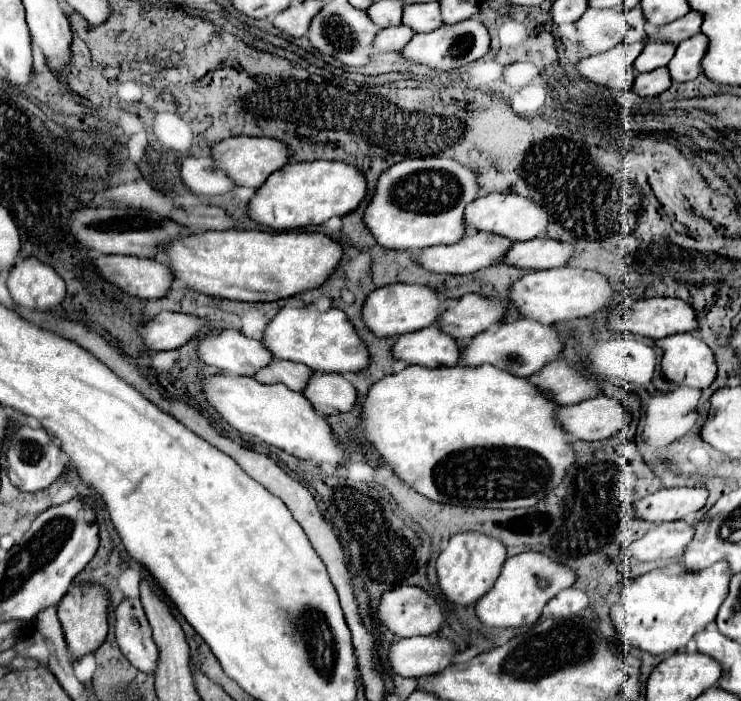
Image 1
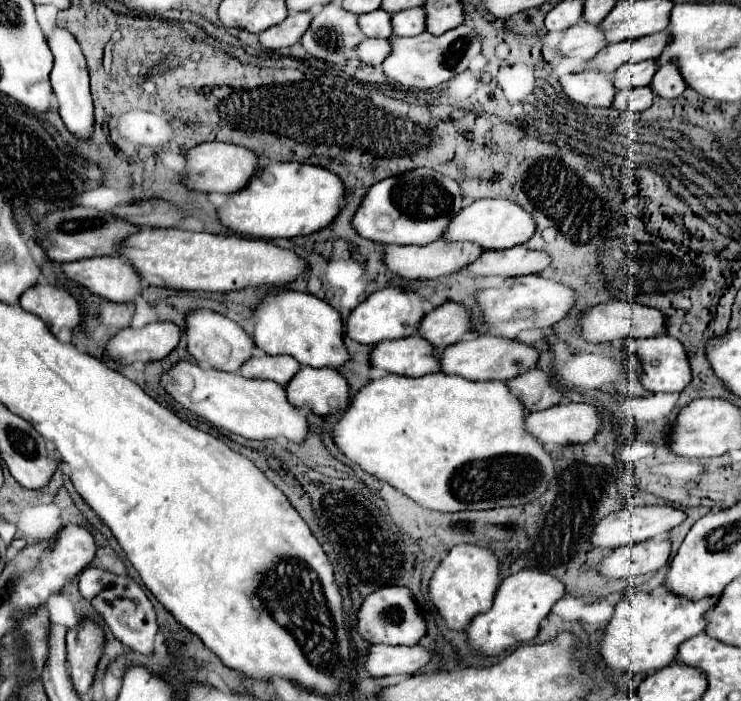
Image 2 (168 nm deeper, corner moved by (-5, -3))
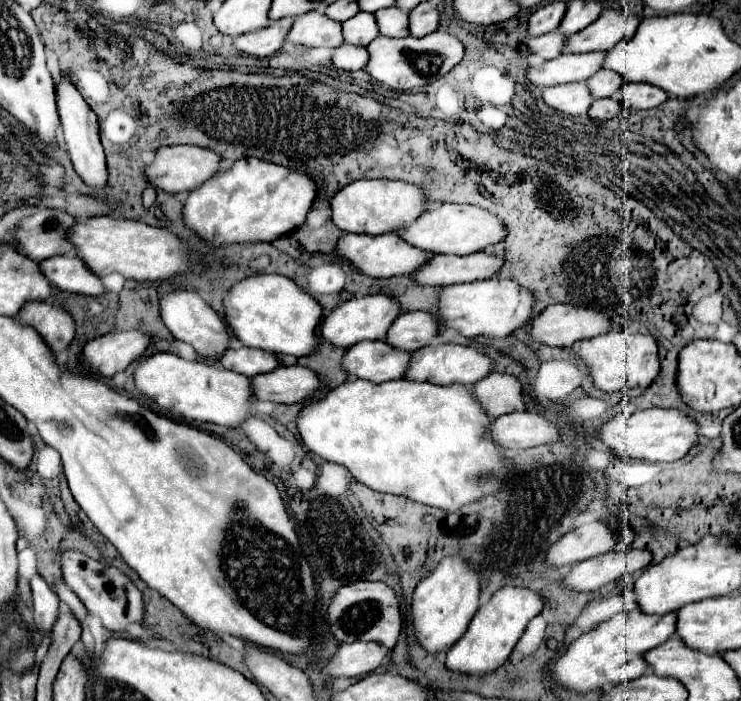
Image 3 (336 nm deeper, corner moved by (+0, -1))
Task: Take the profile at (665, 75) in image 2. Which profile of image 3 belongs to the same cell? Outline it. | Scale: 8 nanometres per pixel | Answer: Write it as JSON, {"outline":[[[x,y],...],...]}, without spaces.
{"outline":[[[625,83],[621,87],[621,99],[625,109],[653,109],[665,103],[667,97],[667,91],[651,83]]]}

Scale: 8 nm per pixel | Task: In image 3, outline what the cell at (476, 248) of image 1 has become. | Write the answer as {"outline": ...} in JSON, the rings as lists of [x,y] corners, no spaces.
{"outline":[[[345,233],[337,243],[337,253],[345,259],[349,259],[359,271],[371,277],[395,277],[395,275],[413,275],[417,273],[429,259],[435,257],[431,251],[417,249],[403,241],[399,235],[351,235]]]}

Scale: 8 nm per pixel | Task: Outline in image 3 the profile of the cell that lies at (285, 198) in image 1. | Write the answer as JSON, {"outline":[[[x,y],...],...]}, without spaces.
{"outline":[[[247,157],[235,161],[229,169],[219,171],[215,179],[209,179],[203,187],[191,191],[183,207],[183,219],[187,227],[215,245],[255,241],[271,243],[305,223],[315,197],[317,183],[311,175]]]}

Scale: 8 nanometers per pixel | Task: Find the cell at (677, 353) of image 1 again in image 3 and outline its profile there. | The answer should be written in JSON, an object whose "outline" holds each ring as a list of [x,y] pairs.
{"outline":[[[611,329],[605,335],[579,341],[571,347],[589,367],[595,387],[613,393],[625,389],[641,389],[645,391],[659,375],[659,347],[653,335],[633,335],[625,329]]]}

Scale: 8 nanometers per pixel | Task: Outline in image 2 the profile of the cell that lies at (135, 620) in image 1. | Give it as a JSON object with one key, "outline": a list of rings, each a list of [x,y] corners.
{"outline":[[[86,567],[80,573],[78,589],[84,599],[92,603],[92,607],[102,615],[108,629],[124,643],[124,647],[138,651],[138,653],[152,653],[154,651],[154,637],[158,633],[156,611],[142,591],[142,587],[130,575],[114,575],[110,571],[98,567]]]}

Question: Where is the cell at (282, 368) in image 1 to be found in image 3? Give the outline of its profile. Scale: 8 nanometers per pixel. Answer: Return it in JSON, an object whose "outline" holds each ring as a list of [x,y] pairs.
{"outline":[[[251,347],[227,349],[227,353],[221,357],[221,363],[225,369],[235,371],[235,373],[243,373],[247,377],[271,373],[281,365],[277,355],[261,351],[261,349],[251,349]]]}

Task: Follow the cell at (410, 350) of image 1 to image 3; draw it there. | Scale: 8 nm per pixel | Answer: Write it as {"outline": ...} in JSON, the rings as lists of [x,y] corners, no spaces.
{"outline":[[[363,341],[347,349],[343,369],[359,379],[381,383],[403,377],[409,359],[409,351],[399,351],[385,341]]]}

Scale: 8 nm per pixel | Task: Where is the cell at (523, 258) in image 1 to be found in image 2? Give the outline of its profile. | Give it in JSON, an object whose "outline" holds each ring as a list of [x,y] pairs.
{"outline":[[[512,247],[502,251],[484,251],[478,261],[464,267],[462,271],[478,277],[516,277],[540,273],[550,265],[550,257],[540,251],[530,251],[526,247]]]}

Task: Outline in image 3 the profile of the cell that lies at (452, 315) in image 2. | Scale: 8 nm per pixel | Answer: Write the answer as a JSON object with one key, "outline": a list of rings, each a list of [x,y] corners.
{"outline":[[[407,311],[401,313],[395,323],[391,325],[385,341],[403,351],[417,351],[431,343],[437,335],[439,323],[427,311]]]}

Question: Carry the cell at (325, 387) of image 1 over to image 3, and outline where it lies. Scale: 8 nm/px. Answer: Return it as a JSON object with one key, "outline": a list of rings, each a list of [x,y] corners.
{"outline":[[[281,365],[277,371],[267,375],[257,375],[253,379],[255,397],[261,401],[275,401],[275,403],[303,403],[305,399],[313,397],[321,387],[319,375],[315,371],[293,365]]]}

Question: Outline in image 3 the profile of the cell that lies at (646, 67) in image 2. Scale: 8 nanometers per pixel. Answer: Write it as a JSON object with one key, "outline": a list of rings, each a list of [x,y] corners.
{"outline":[[[601,69],[587,81],[587,85],[591,87],[591,93],[597,99],[613,97],[623,87],[623,83],[625,79],[617,71],[611,71],[611,69]]]}

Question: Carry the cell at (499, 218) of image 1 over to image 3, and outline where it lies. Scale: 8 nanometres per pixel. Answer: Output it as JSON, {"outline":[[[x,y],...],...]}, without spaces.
{"outline":[[[443,203],[437,209],[423,213],[407,231],[401,235],[413,247],[433,251],[433,253],[447,253],[447,255],[469,255],[475,251],[483,251],[507,237],[507,227],[503,219],[485,211],[477,205],[467,203]]]}

